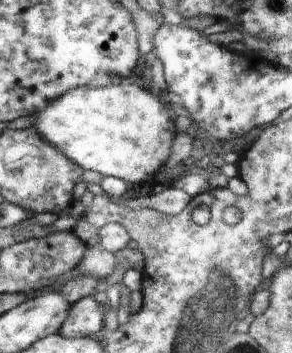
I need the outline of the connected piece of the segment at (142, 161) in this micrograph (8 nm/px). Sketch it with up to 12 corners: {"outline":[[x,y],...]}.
{"outline":[[80,86],[33,128],[83,170],[151,184],[178,133],[156,90]]}

